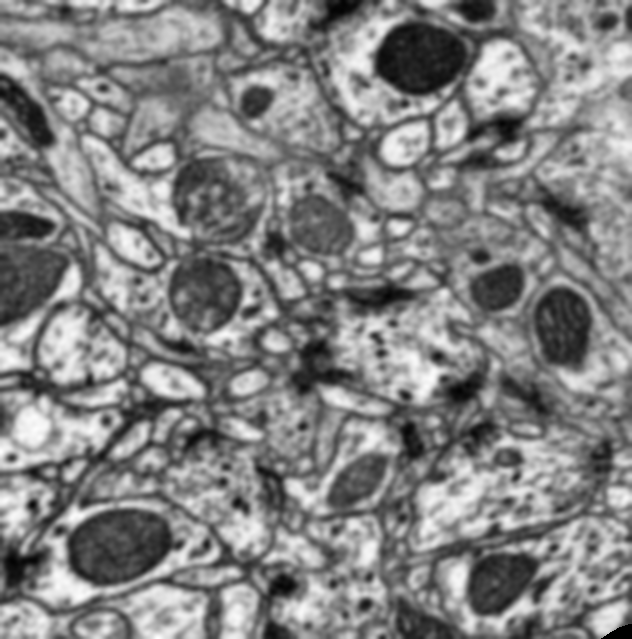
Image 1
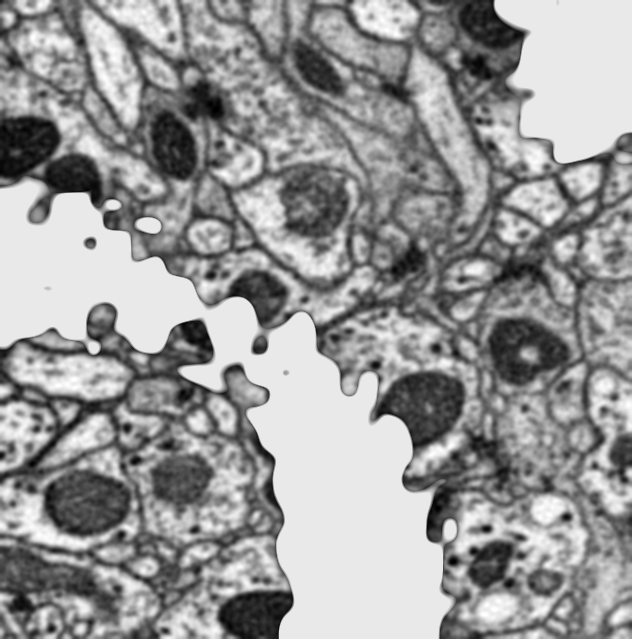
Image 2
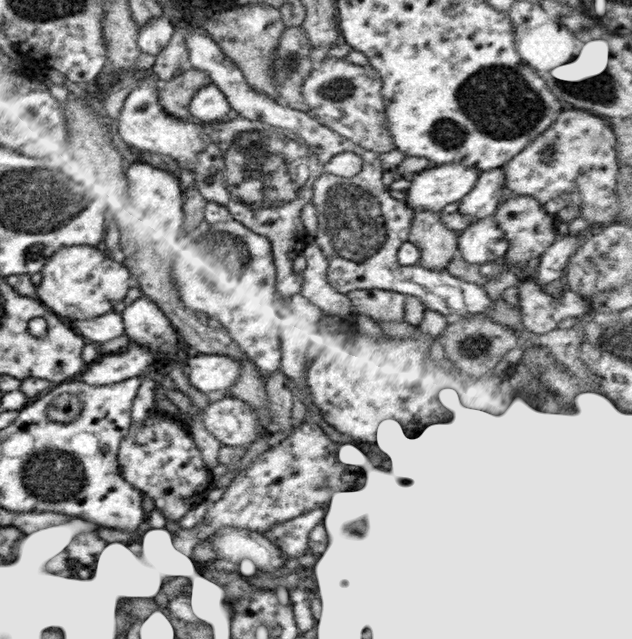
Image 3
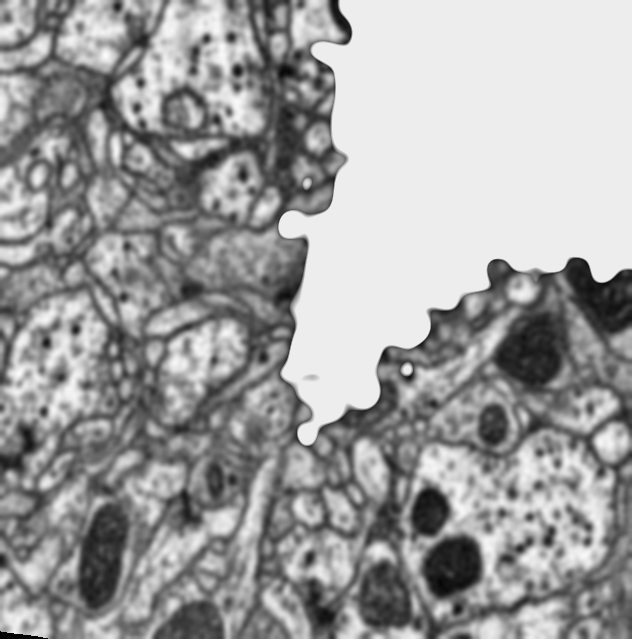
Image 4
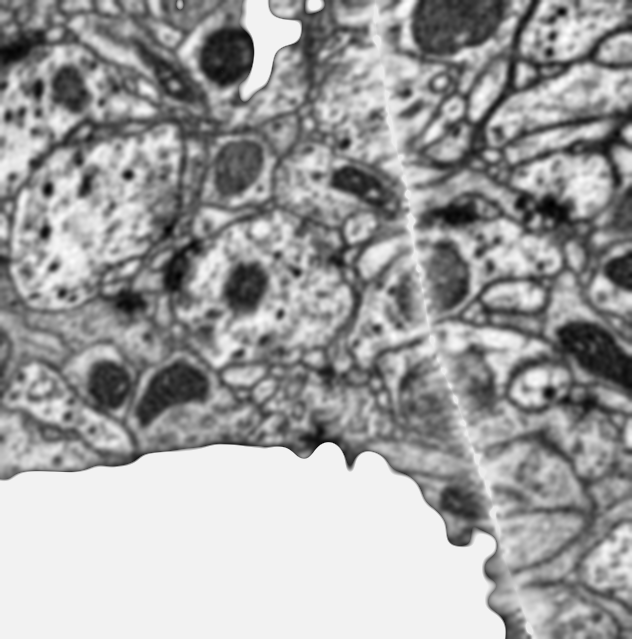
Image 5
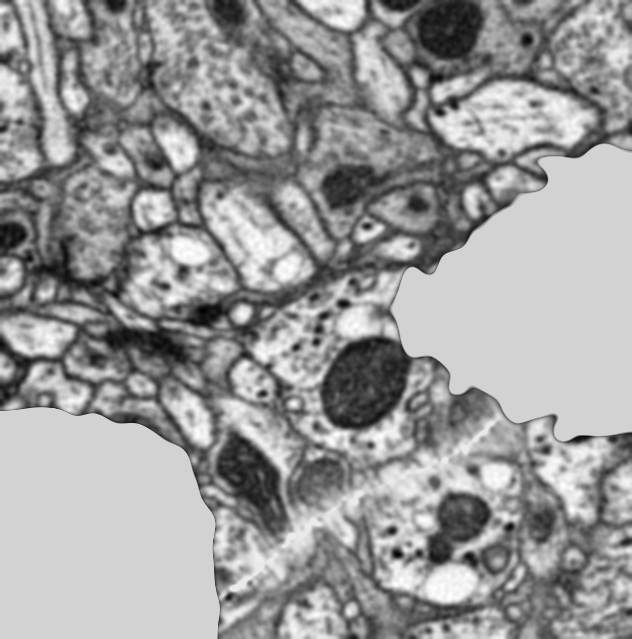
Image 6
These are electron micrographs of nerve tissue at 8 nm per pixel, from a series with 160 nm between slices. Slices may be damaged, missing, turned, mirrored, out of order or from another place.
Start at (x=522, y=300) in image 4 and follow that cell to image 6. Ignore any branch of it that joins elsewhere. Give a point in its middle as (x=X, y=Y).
(x=179, y=144)

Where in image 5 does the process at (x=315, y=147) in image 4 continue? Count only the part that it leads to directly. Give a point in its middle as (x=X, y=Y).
(x=559, y=137)

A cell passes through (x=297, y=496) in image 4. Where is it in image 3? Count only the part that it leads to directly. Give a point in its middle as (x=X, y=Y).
(x=481, y=242)

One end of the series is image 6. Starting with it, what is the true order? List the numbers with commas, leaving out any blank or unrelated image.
6, 2, 5, 1, 3, 4

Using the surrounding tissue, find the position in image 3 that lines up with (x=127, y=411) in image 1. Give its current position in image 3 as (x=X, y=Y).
(x=100, y=350)

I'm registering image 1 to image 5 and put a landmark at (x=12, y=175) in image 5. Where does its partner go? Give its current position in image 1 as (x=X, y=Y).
(x=580, y=529)

